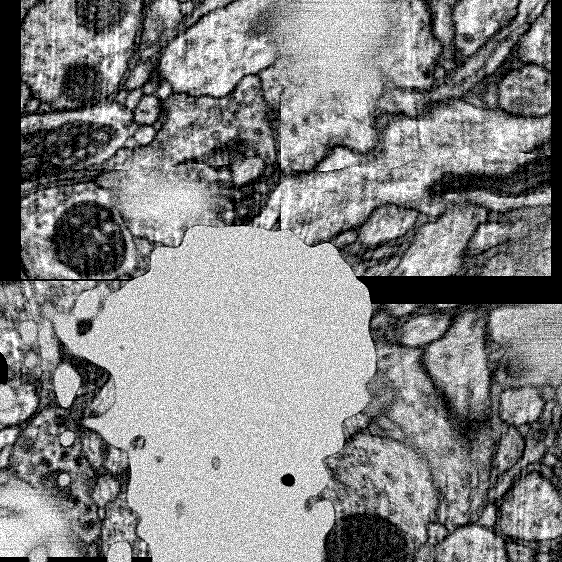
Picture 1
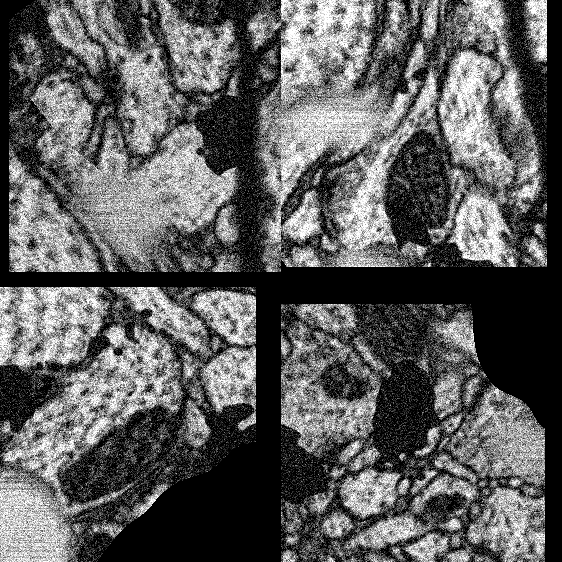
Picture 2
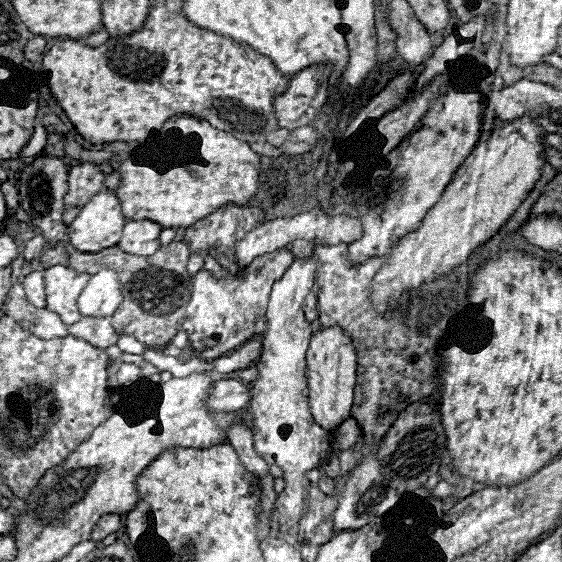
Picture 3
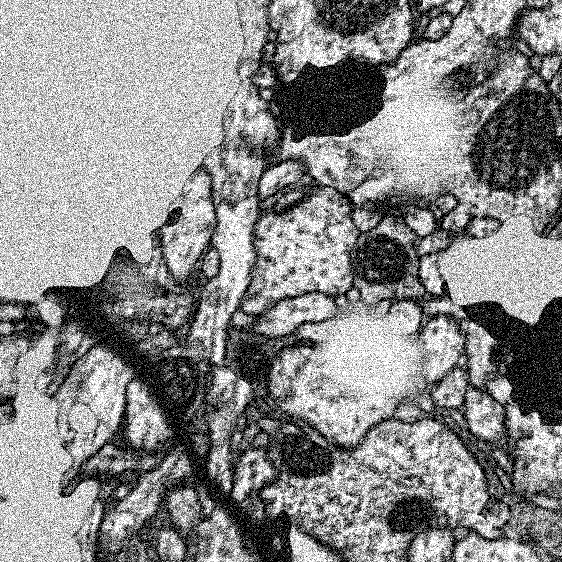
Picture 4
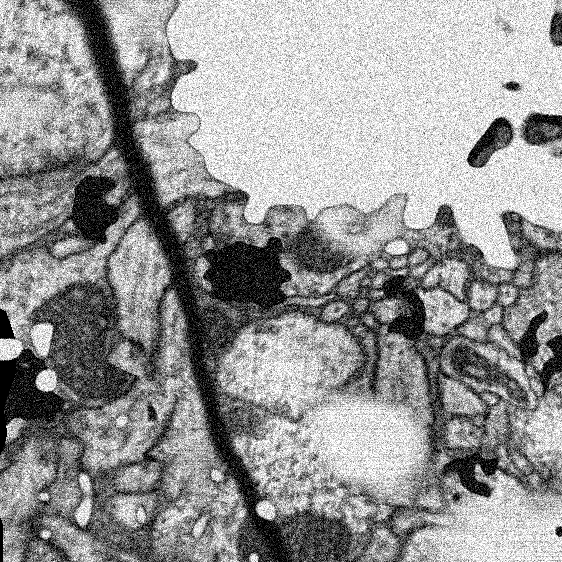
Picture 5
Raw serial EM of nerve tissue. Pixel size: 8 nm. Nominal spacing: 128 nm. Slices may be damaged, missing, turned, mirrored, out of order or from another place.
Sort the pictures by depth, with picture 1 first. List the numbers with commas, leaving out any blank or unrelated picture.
1, 5, 2, 4, 3

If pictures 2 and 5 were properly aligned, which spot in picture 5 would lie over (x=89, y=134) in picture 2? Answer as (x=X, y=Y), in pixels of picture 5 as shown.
(x=136, y=75)

